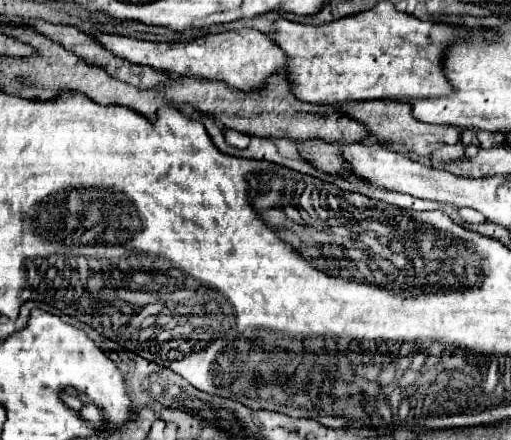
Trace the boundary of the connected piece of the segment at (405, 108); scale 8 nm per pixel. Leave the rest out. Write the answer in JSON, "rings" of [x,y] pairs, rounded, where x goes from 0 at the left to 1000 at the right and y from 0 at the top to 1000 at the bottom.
{"rings":[[[693,230],[669,243],[669,257],[681,257],[685,266],[712,275],[724,293],[724,302],[744,320],[759,320],[767,343],[795,343],[814,348],[822,357],[841,357],[845,343],[853,343],[865,330],[888,330],[896,325],[896,311],[904,311],[908,293],[892,284],[845,284],[826,280],[806,261],[806,239],[798,230]]]}

